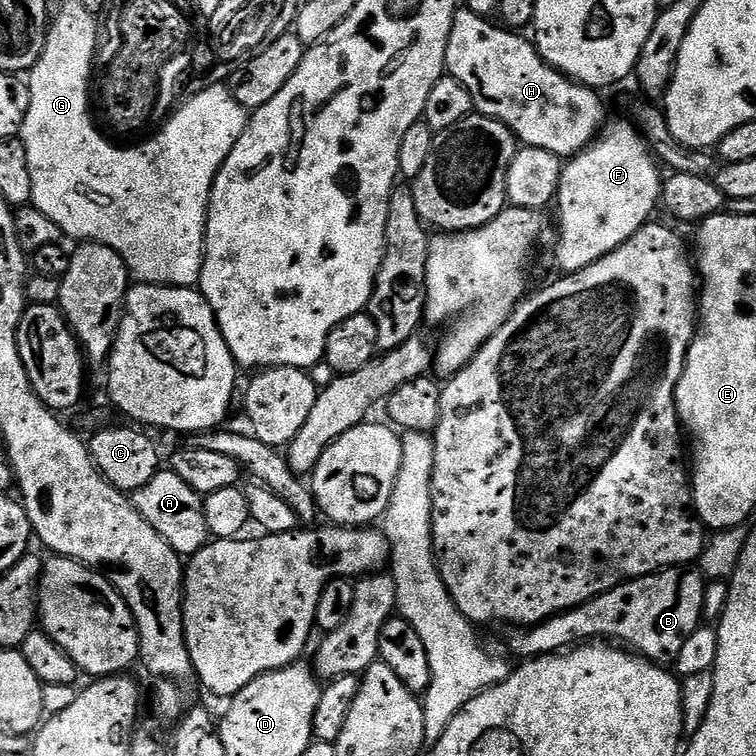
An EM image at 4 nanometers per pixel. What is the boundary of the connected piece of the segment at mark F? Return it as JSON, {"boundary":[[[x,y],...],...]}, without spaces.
{"boundary":[[[628,118],[611,120],[588,147],[571,157],[560,170],[554,201],[556,228],[560,231],[556,264],[564,274],[582,270],[618,250],[653,219],[652,211],[662,200],[661,169],[640,129]]]}

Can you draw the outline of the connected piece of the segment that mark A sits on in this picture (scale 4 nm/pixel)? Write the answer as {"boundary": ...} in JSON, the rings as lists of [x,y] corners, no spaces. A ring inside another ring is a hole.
{"boundary":[[[170,470],[157,472],[156,477],[150,483],[142,486],[137,492],[131,493],[130,499],[138,510],[138,514],[142,514],[142,518],[146,518],[146,522],[150,522],[150,526],[154,526],[154,530],[158,530],[158,534],[162,534],[162,538],[166,538],[168,545],[181,558],[195,556],[196,553],[204,549],[205,544],[209,543],[210,537],[204,513],[204,497],[199,496],[194,490],[190,490],[190,486],[186,486],[186,482],[182,482],[182,478],[178,478],[178,474],[174,474]]]}

